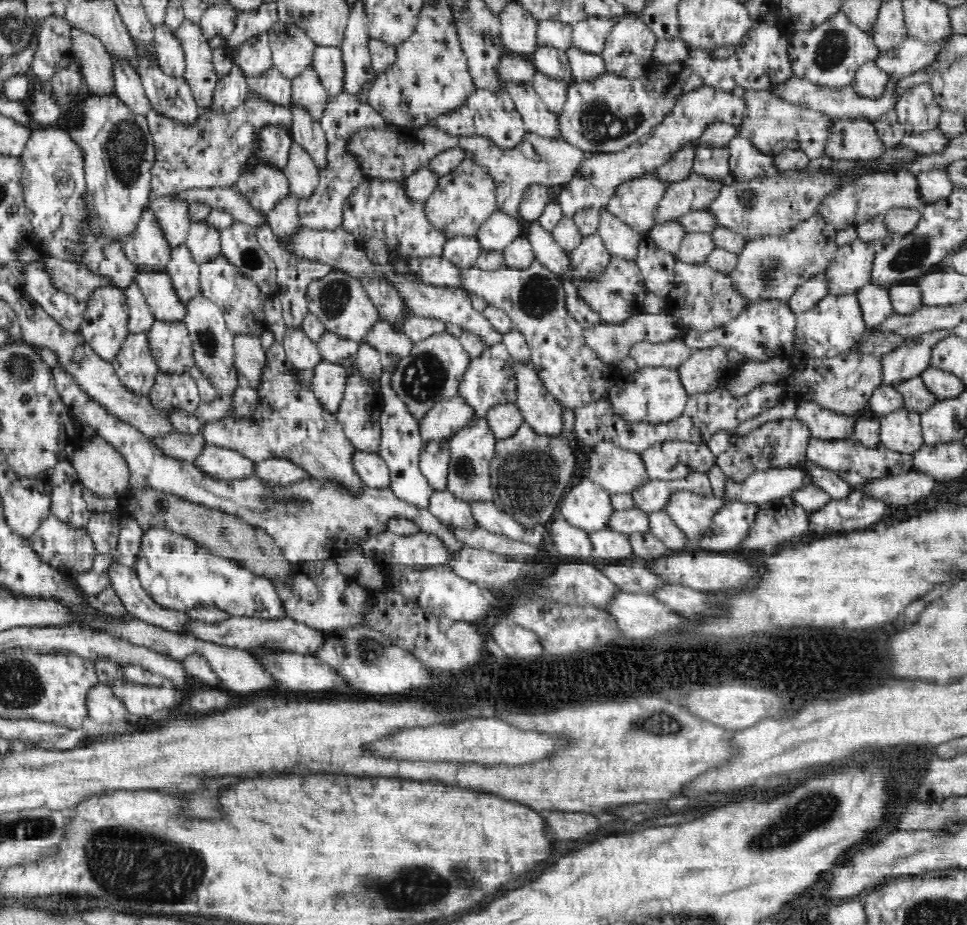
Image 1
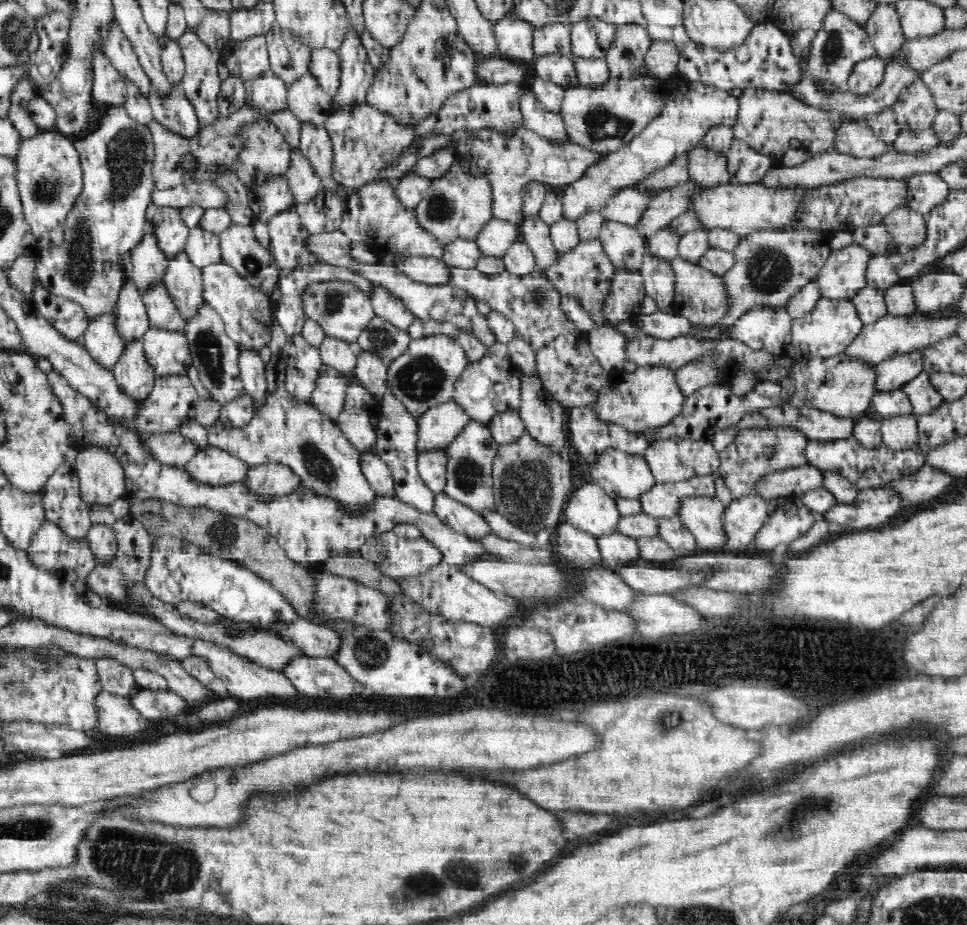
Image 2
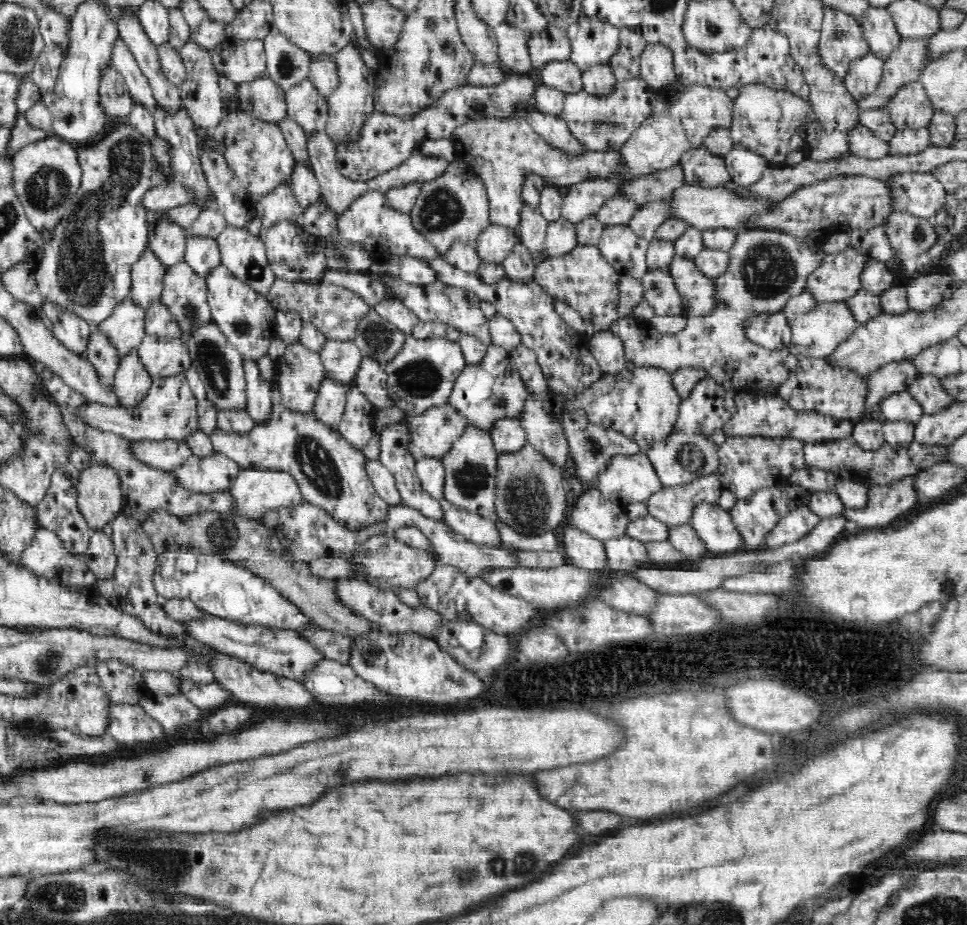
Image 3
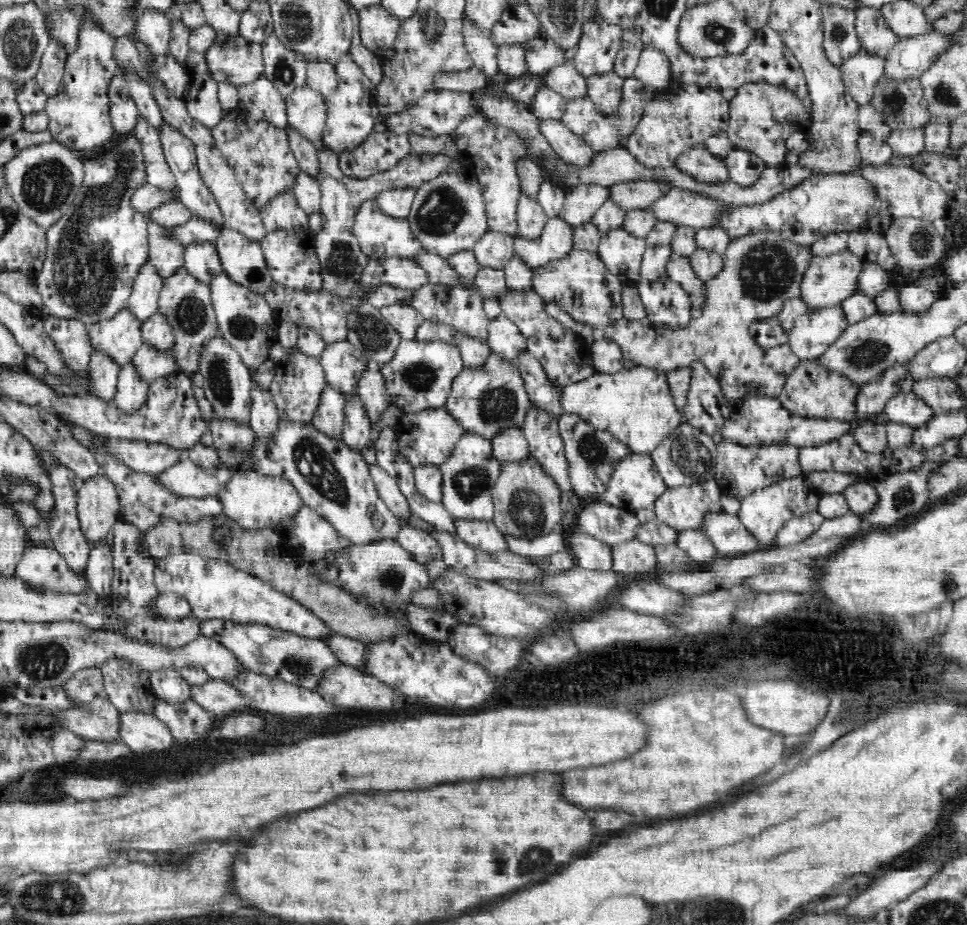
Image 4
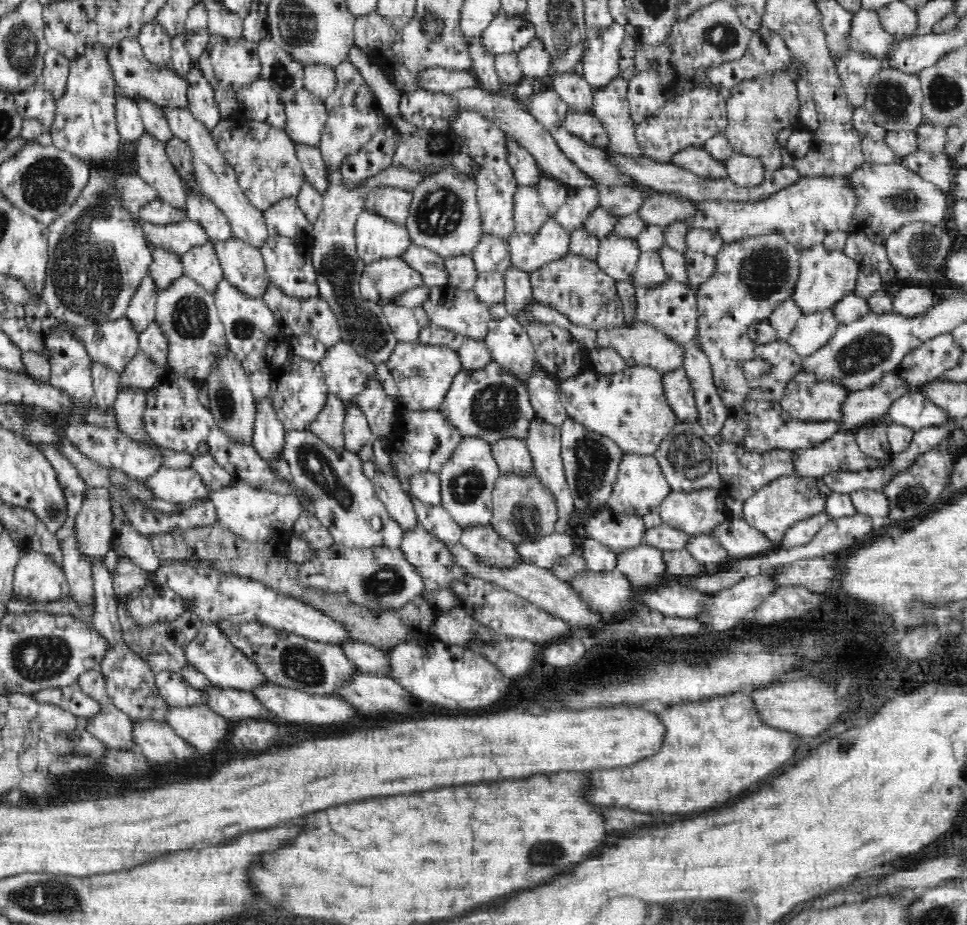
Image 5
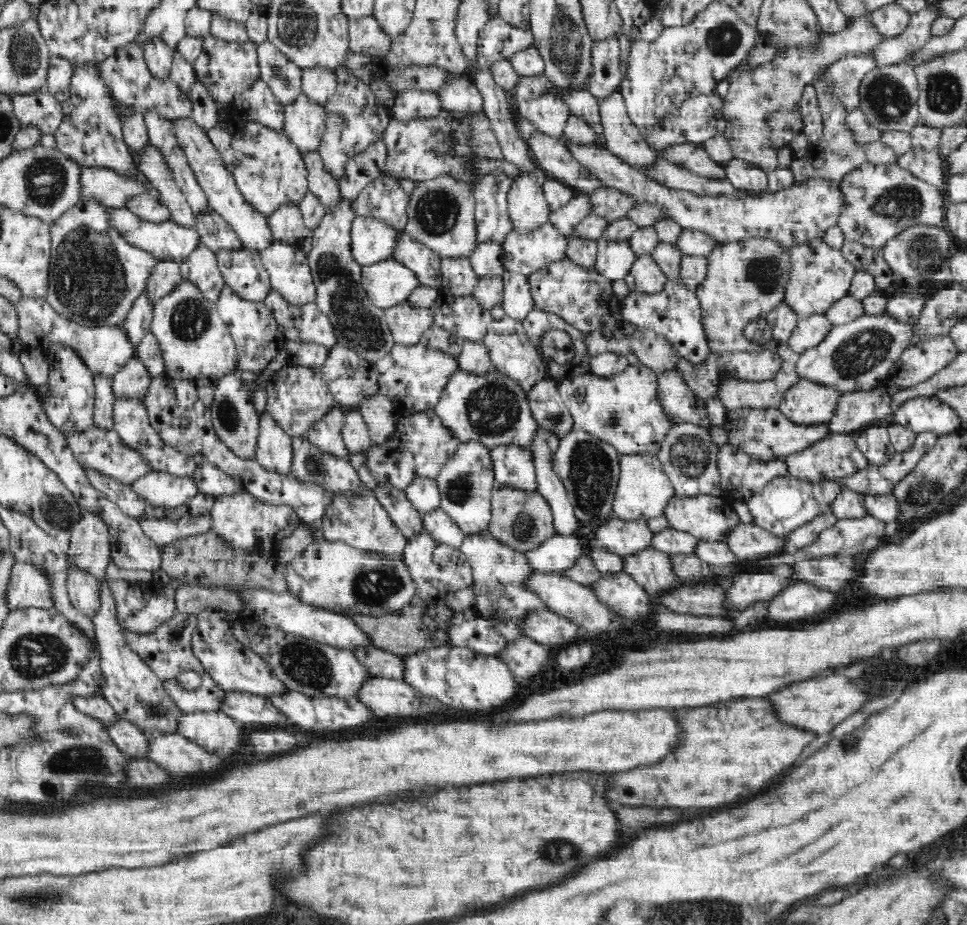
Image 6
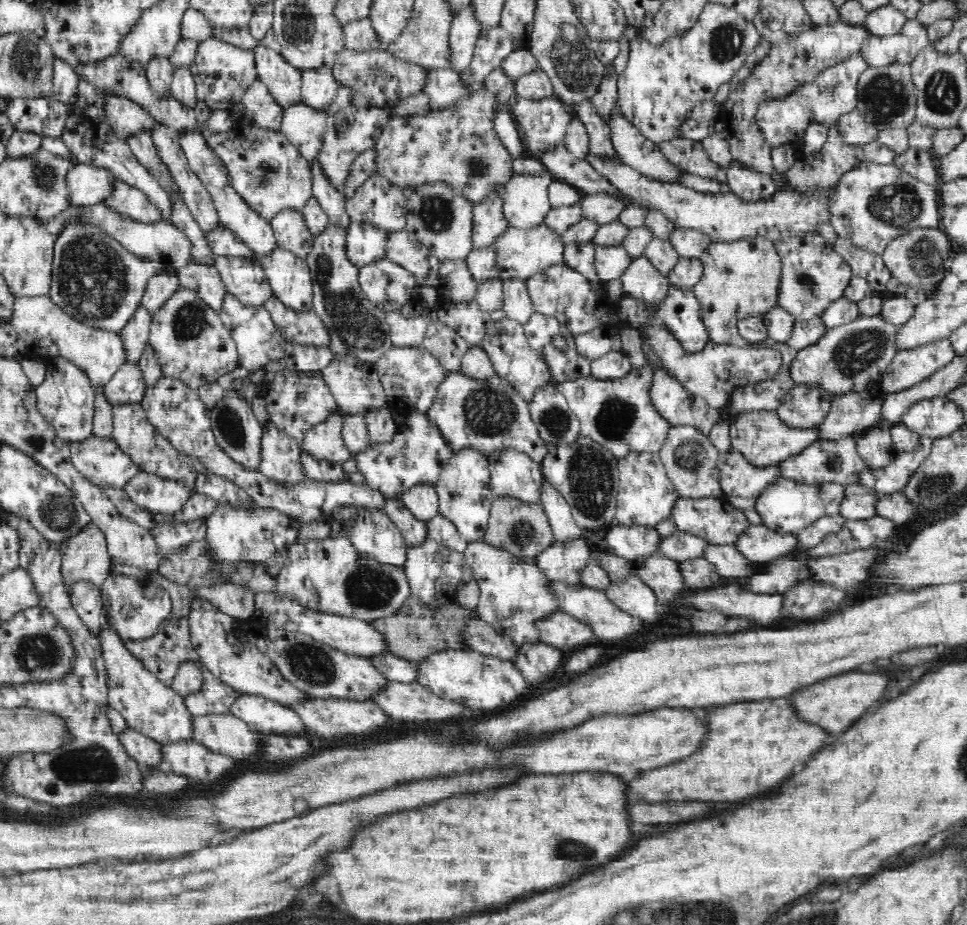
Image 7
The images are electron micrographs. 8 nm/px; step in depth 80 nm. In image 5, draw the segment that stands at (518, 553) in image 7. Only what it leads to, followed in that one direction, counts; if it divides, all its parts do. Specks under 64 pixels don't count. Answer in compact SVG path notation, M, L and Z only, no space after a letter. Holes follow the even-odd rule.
M534 471L526 478L520 478L515 474L499 476L495 482L491 503L493 504L490 524L492 529L515 546L536 542L536 540L550 536L558 529L554 499L539 483Z

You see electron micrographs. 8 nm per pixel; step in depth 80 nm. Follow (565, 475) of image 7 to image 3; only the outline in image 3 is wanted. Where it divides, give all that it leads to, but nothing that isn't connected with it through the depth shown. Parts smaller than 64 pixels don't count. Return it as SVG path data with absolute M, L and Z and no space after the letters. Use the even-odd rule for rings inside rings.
M565 410L559 418L559 423L567 442L569 462L574 465L574 476L578 478L578 482L582 484L584 491L598 487L598 476L610 466L610 460L613 460L614 456L631 456L641 453L640 448L620 432L588 422L586 415L581 410Z

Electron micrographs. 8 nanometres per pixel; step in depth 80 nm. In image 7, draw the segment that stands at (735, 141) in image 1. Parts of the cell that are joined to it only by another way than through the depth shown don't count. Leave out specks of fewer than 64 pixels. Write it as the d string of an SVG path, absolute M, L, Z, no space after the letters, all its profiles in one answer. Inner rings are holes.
M736 162L726 172L731 192L744 202L766 202L780 191L771 174L746 170Z

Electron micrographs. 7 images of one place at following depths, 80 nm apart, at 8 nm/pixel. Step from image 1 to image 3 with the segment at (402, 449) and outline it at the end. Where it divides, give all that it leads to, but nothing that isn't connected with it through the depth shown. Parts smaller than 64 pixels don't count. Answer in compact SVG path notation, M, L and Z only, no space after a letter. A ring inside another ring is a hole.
M405 419L396 423L390 423L383 427L380 435L380 453L379 461L392 473L396 481L396 486L404 499L404 504L410 508L421 512L426 518L431 518L436 522L446 523L446 513L439 500L434 500L427 492L424 492L419 486L419 480L415 473L415 462L407 452L405 442L407 441L407 424Z

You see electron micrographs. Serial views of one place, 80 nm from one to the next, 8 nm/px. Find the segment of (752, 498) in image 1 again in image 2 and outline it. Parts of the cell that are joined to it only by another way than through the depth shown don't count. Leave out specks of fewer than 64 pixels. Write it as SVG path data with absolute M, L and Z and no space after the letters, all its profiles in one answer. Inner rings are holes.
M804 465L784 472L768 474L756 484L756 495L773 497L776 495L800 495L816 488L824 487L824 471L812 465Z

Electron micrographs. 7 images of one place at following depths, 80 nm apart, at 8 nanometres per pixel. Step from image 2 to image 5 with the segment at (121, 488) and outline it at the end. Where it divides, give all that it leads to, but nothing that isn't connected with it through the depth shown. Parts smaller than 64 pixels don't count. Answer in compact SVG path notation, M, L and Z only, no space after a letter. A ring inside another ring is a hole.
M90 488L88 498L82 502L81 510L75 517L74 536L77 551L85 556L94 568L102 564L110 552L112 540L110 502L113 502L103 488Z

